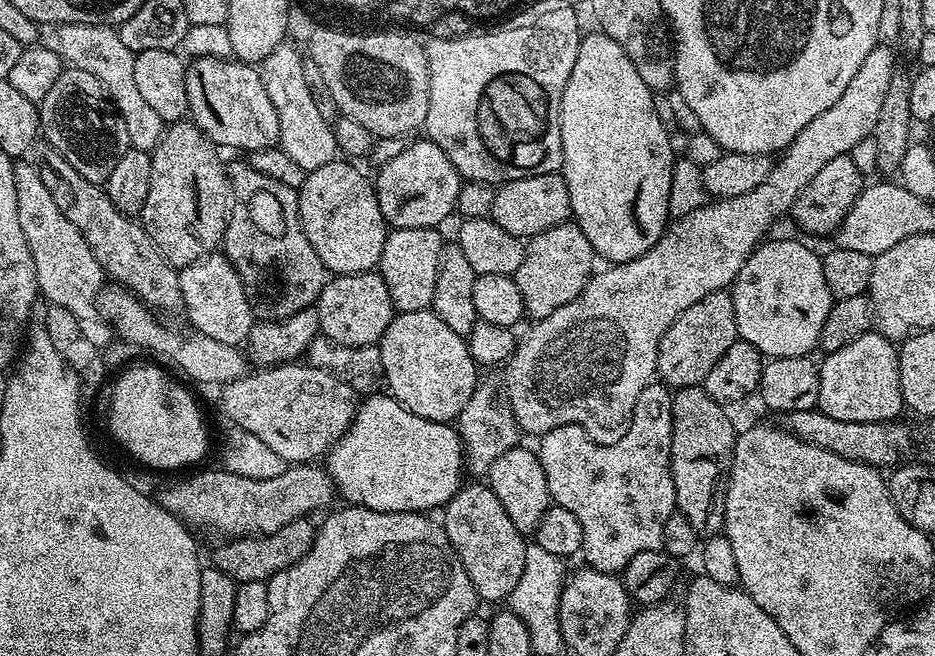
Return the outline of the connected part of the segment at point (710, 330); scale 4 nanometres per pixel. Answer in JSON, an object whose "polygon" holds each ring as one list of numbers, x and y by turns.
{"polygon":[[731,291,706,294,706,298,694,302,694,306,686,306,686,310,682,310,682,314,678,314,662,334,656,359,659,379,672,390,703,385,706,374,714,370,718,358,730,350,737,338]]}

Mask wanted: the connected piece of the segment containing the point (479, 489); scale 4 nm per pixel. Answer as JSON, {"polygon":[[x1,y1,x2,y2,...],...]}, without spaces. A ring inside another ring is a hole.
{"polygon":[[484,482,472,483,476,484,465,483,444,505,442,527,462,566,466,566,466,574,470,574,470,582,476,587,479,599,502,602,511,594,514,586,518,586,518,578,522,578,529,545,524,544,525,533,510,522,510,514,506,514,502,502,498,502,498,494,494,494,491,486]]}

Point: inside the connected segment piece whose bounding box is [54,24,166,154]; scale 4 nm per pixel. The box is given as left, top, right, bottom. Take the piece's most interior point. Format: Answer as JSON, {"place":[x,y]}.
{"place":[97,48]}

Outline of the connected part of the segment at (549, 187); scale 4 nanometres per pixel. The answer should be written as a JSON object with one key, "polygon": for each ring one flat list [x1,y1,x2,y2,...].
{"polygon":[[560,172,527,176,517,180,508,180,499,185,494,194,494,204,490,219,506,232,521,238,531,238,550,230,559,224,569,223,572,215,570,190]]}

